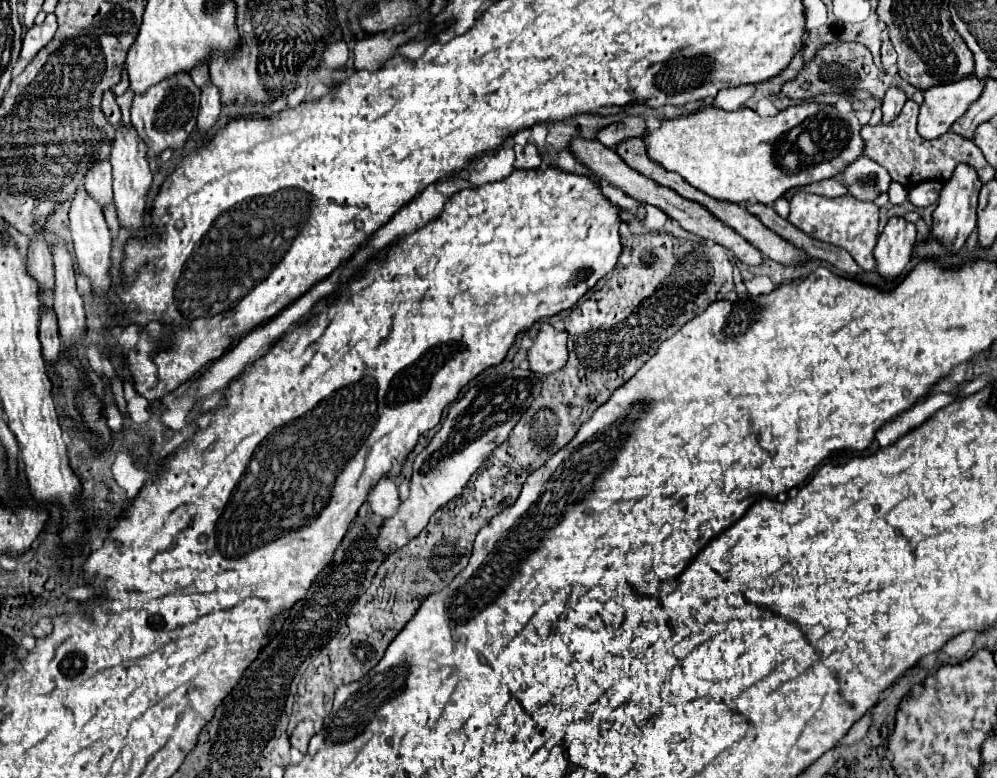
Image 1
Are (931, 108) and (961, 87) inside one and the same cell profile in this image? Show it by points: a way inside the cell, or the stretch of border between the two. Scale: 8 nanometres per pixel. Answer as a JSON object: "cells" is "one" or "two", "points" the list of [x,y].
{"cells":"one","points":[[935,109]]}

